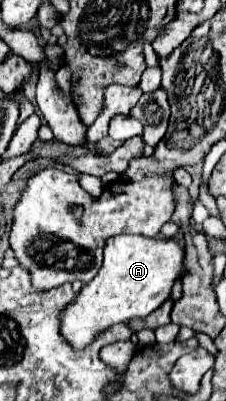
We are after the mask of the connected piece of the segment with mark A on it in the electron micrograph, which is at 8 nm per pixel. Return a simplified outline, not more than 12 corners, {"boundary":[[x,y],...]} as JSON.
{"boundary":[[112,236],[62,336],[146,318],[186,274],[174,238]]}

